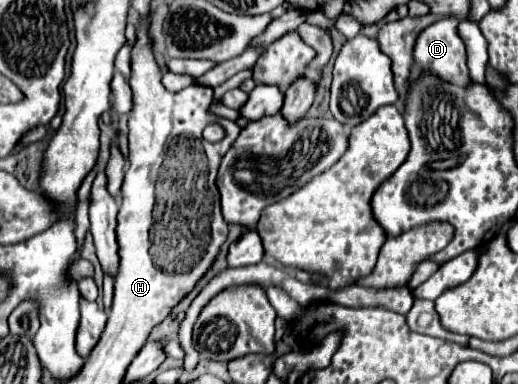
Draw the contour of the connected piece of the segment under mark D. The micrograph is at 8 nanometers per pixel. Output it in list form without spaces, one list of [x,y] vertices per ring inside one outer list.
[[[441,18],[427,26],[415,44],[413,56],[413,76],[417,66],[425,70],[435,70],[441,78],[457,84],[469,84],[469,68],[465,64],[465,44],[457,34],[457,18]]]

